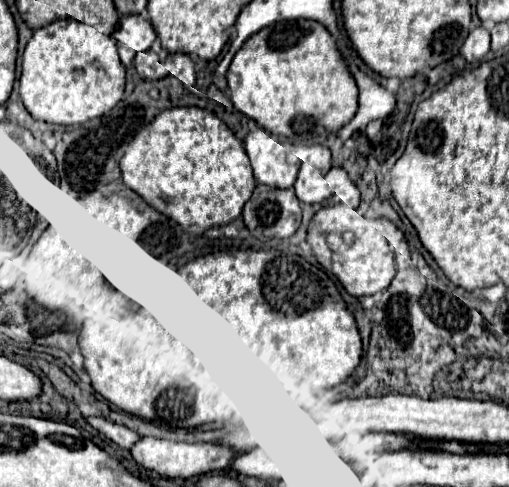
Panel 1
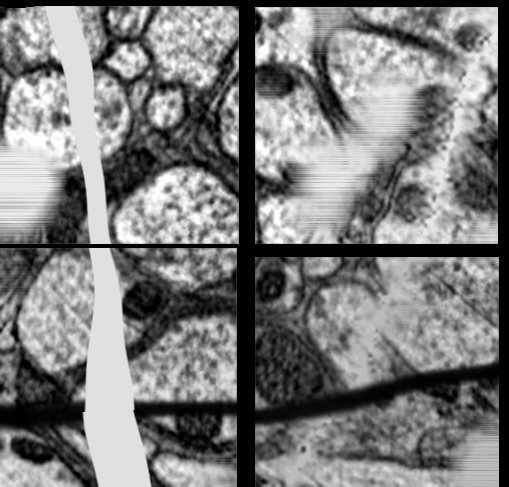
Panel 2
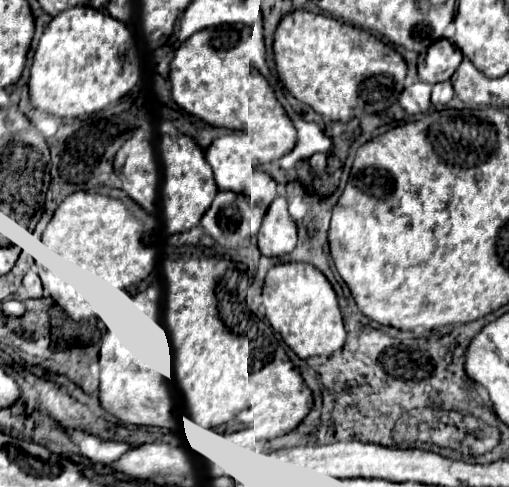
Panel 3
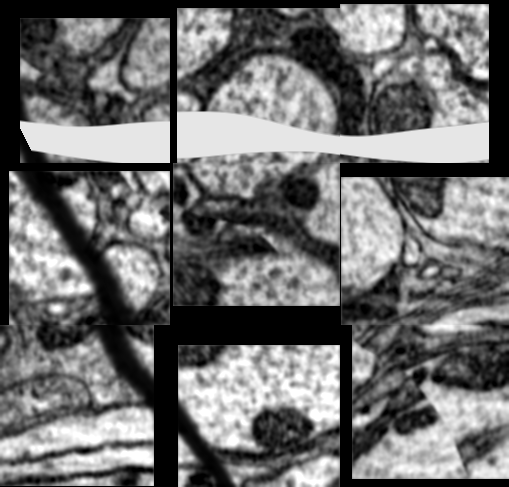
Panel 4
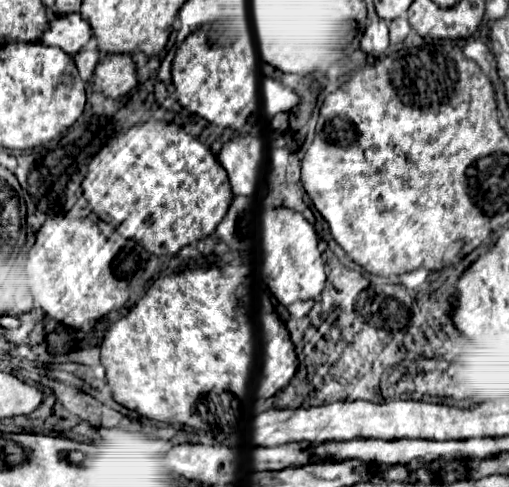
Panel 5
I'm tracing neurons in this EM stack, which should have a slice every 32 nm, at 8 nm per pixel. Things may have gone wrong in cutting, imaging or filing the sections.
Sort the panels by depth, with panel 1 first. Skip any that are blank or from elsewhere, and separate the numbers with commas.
1, 2, 5, 4, 3

